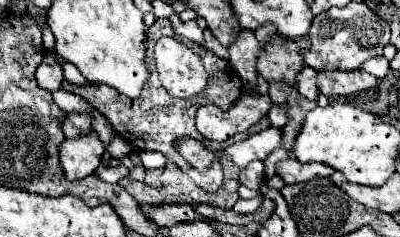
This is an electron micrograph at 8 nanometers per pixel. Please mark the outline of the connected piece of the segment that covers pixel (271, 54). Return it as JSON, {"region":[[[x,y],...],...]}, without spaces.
{"region":[[[275,35],[269,47],[265,47],[259,55],[259,73],[267,83],[287,83],[297,87],[297,73],[305,67],[301,49],[309,49],[309,37],[289,43]]]}

